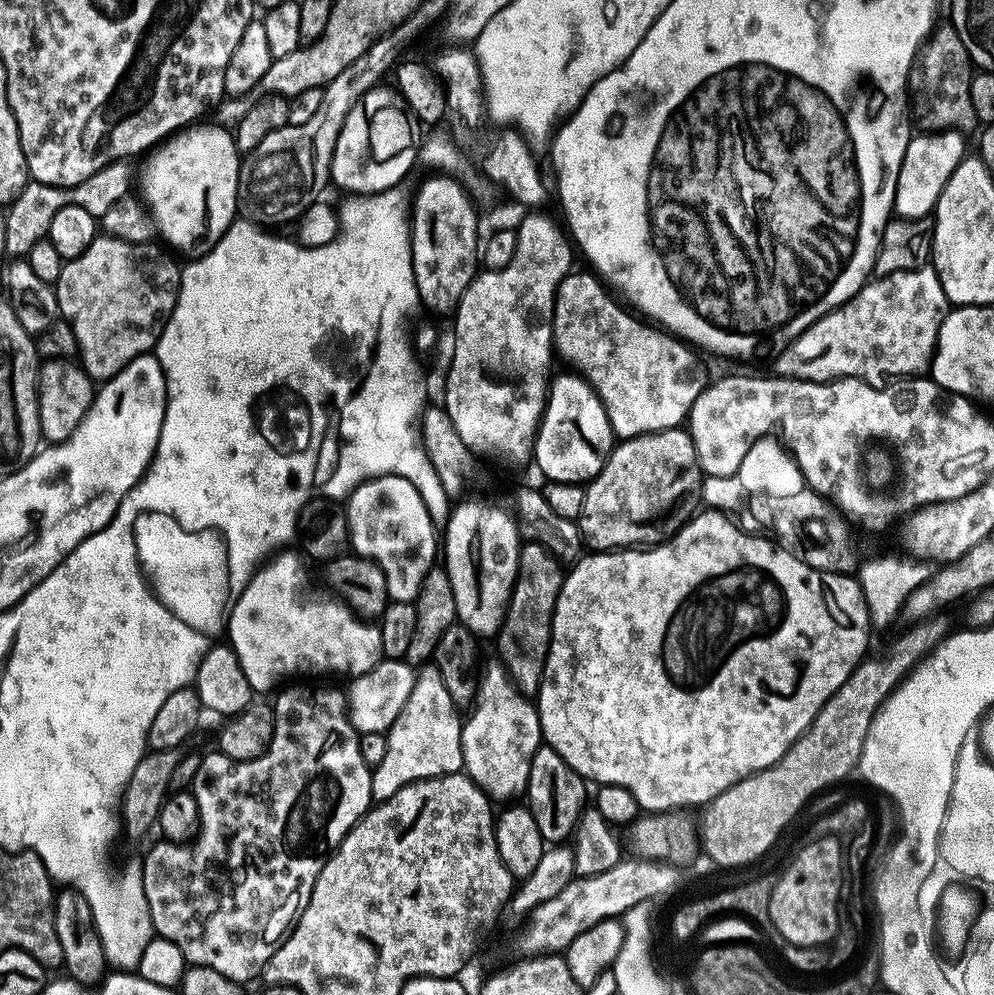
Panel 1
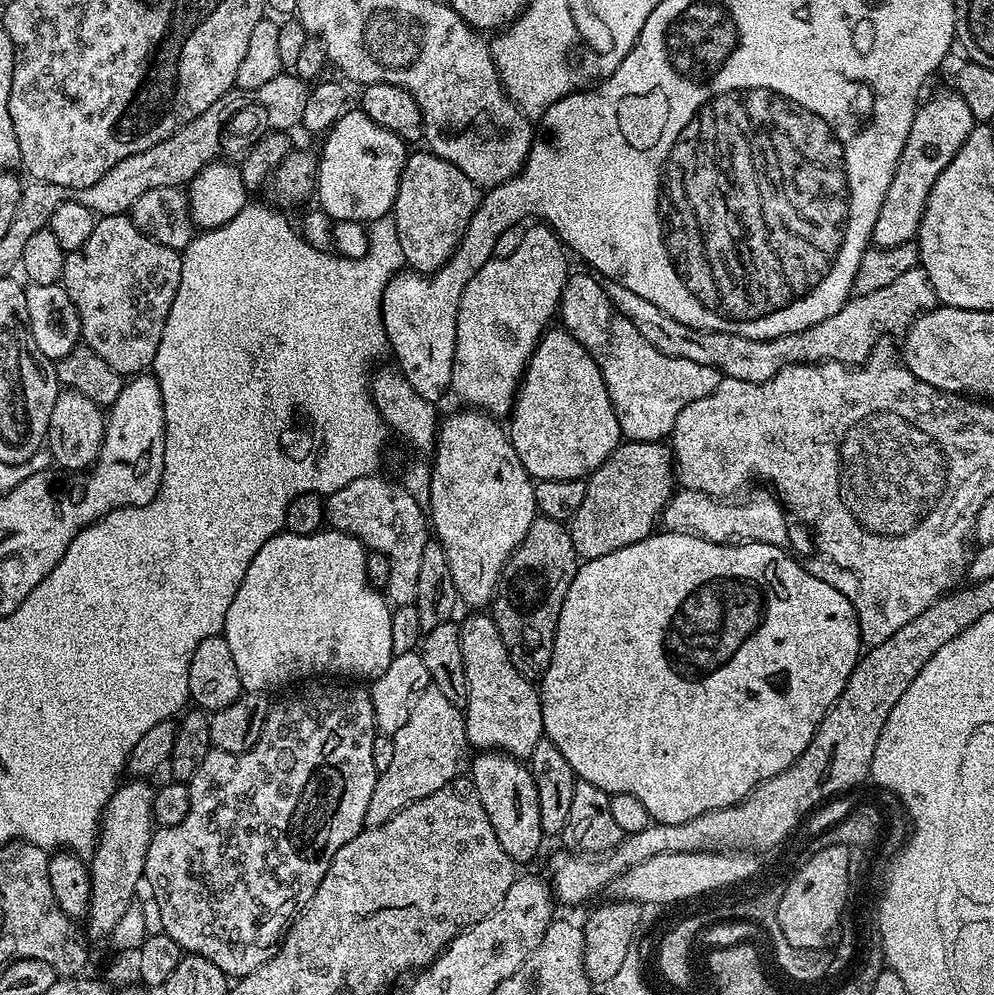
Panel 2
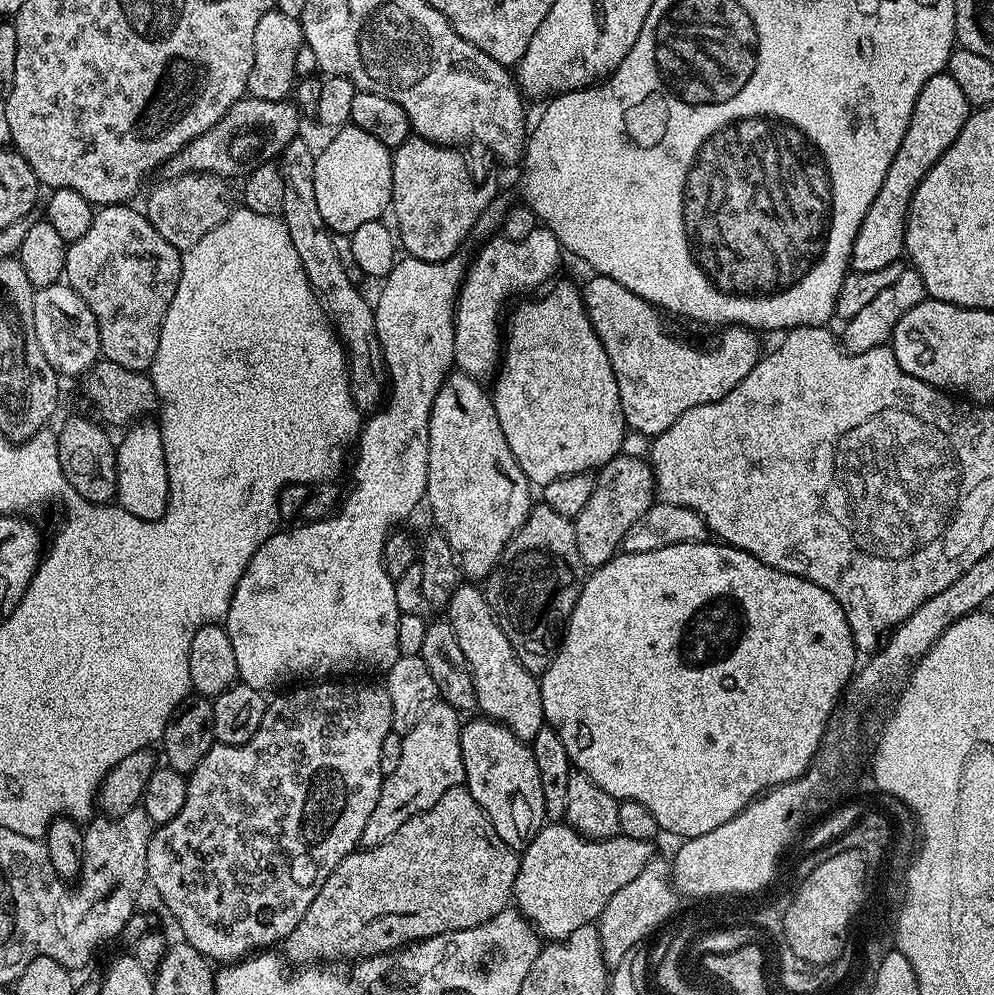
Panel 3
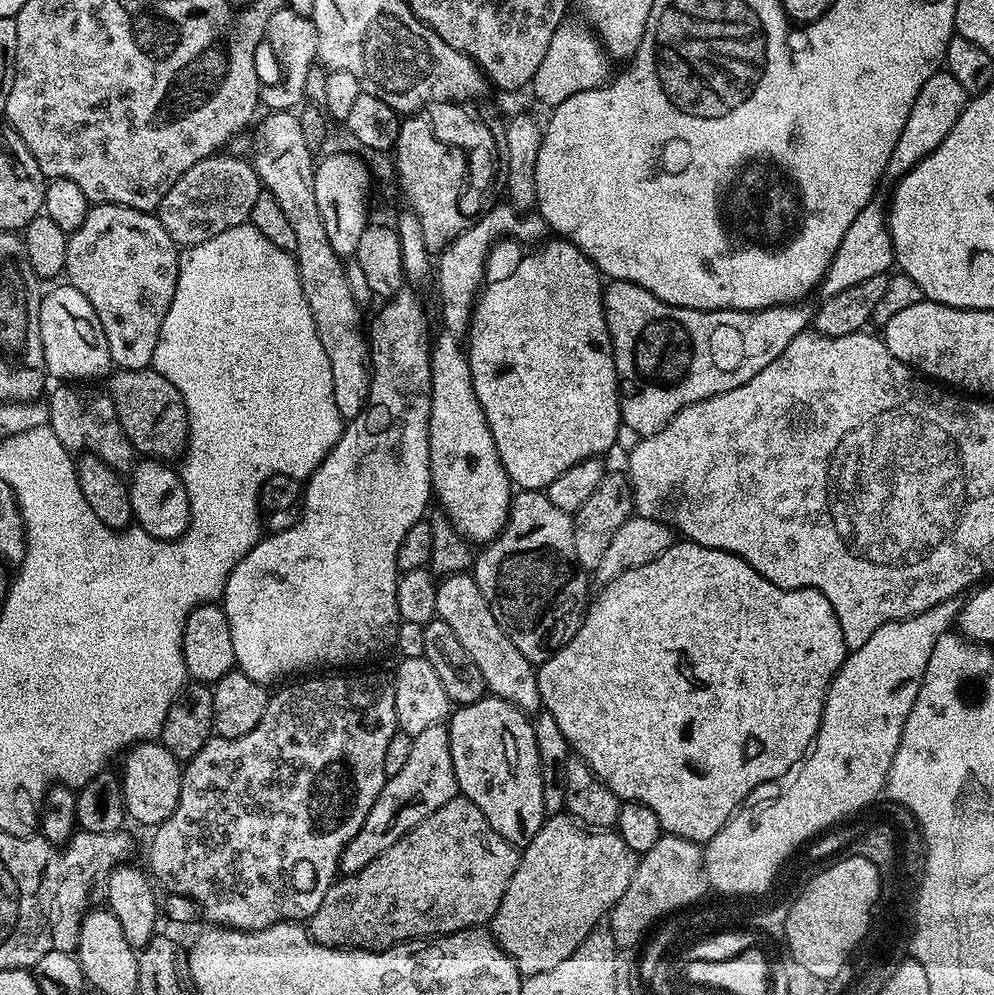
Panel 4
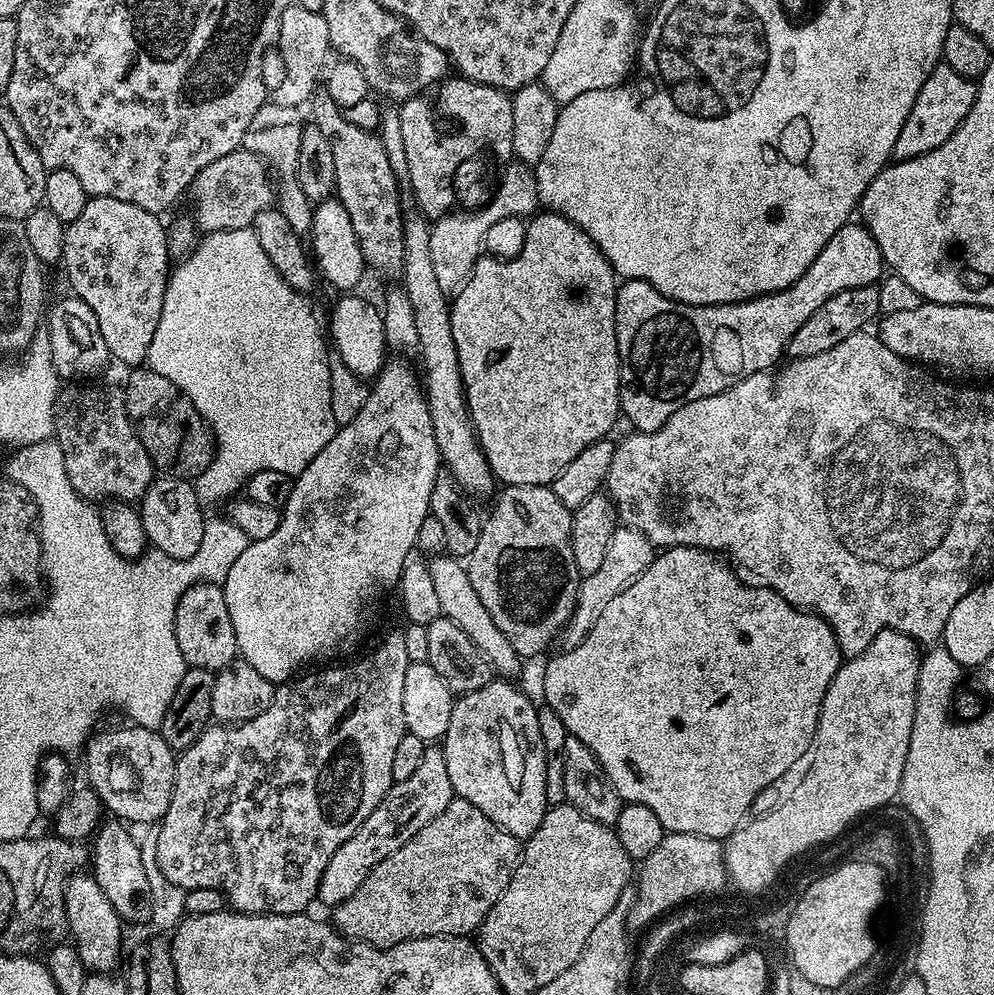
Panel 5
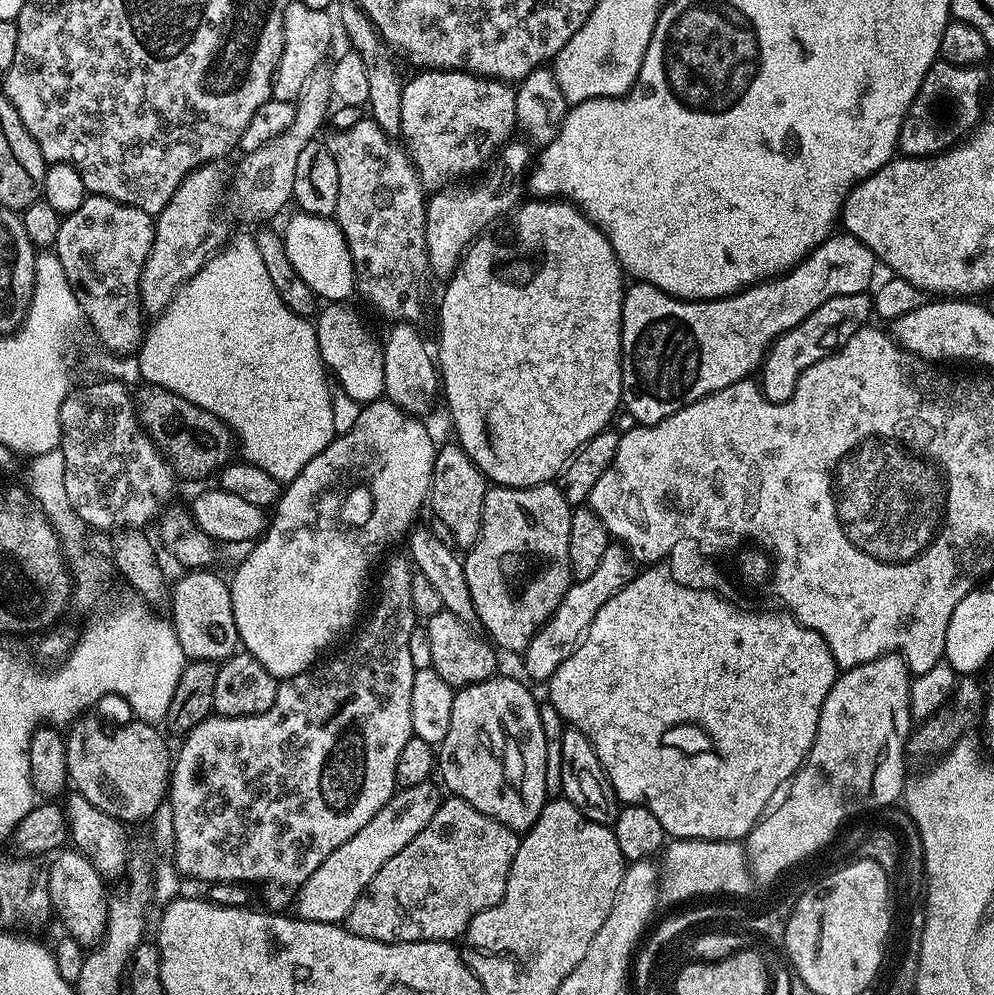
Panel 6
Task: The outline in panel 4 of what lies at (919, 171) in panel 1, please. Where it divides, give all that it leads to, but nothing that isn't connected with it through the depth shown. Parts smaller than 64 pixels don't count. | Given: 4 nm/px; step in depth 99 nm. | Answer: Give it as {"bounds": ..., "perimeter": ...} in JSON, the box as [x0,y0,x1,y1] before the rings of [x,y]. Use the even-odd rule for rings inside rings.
{"bounds":[818,70,970,297],"perimeter":[[[947,70],[933,74],[918,90],[918,98],[914,98],[914,106],[910,106],[910,114],[906,118],[906,126],[902,126],[902,134],[898,134],[898,142],[894,142],[894,154],[890,154],[890,162],[884,171],[885,177],[899,178],[911,170],[922,158],[926,158],[950,134],[954,122],[962,114],[970,94],[958,86],[958,78],[954,78]],[[873,202],[866,205],[854,218],[850,230],[846,230],[846,238],[838,246],[830,266],[826,270],[824,279],[818,285],[818,292],[821,297],[833,296],[841,290],[847,290],[850,286],[858,286],[858,282],[866,282],[866,278],[883,276],[894,264],[892,254],[892,239],[886,219],[886,208],[883,203]]]}

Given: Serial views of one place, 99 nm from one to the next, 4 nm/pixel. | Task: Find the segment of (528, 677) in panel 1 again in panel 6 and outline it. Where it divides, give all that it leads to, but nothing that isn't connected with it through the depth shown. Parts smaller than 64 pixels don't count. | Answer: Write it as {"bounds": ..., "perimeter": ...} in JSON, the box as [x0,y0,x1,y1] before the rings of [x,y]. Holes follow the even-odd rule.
{"bounds":[463,482,574,653],"perimeter":[[[552,482],[529,488],[489,487],[482,506],[480,537],[472,548],[467,549],[463,561],[466,586],[470,586],[476,620],[497,649],[523,653],[538,629],[552,617],[554,610],[558,610],[558,602],[562,602],[566,590],[574,583],[568,553],[573,511],[573,505],[566,502],[559,487]]]}

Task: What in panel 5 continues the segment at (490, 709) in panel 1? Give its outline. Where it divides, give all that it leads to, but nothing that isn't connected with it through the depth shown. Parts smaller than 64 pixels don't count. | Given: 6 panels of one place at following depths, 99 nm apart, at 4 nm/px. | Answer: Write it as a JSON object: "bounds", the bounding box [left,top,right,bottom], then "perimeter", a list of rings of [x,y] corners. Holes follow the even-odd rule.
{"bounds":[426,554,522,678],"perimeter":[[[441,554],[432,561],[427,561],[426,567],[430,579],[434,582],[434,595],[438,598],[440,614],[450,618],[450,622],[457,624],[466,634],[466,638],[470,638],[470,642],[478,646],[478,650],[484,655],[497,677],[512,678],[522,664],[522,657],[516,653],[514,646],[510,646],[510,638],[506,638],[506,634],[498,630],[494,618],[490,618],[490,610],[482,606],[482,598],[478,598],[474,585],[470,582],[467,567],[457,557],[447,554]]]}

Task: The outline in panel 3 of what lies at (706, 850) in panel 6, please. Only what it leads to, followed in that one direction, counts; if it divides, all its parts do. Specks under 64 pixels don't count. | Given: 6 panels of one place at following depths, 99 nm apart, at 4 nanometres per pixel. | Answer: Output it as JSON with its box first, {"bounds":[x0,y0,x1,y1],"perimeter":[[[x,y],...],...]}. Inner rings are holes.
{"bounds":[598,864,672,970],"perimeter":[[[652,864],[644,867],[638,878],[626,882],[610,902],[606,902],[606,910],[602,910],[598,927],[600,930],[600,941],[602,942],[602,958],[608,964],[609,969],[615,970],[625,963],[624,960],[632,952],[635,944],[640,944],[652,931],[659,929],[660,918],[667,915],[672,907],[672,893],[667,884],[667,873],[664,865]]]}

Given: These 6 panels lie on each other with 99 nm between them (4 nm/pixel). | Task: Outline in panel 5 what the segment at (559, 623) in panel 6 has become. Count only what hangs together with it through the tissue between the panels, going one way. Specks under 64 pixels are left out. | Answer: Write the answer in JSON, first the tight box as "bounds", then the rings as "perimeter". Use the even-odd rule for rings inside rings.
{"bounds":[562,526,657,649],"perimeter":[[[617,526],[614,534],[610,534],[610,542],[606,546],[606,554],[598,570],[594,570],[594,574],[585,576],[580,581],[580,589],[576,592],[576,609],[572,611],[572,617],[562,632],[563,647],[565,649],[578,647],[590,634],[594,622],[602,618],[602,610],[606,610],[608,603],[623,588],[630,587],[633,579],[641,576],[652,565],[657,555],[657,545],[652,544],[644,532],[639,532],[637,528]]]}

